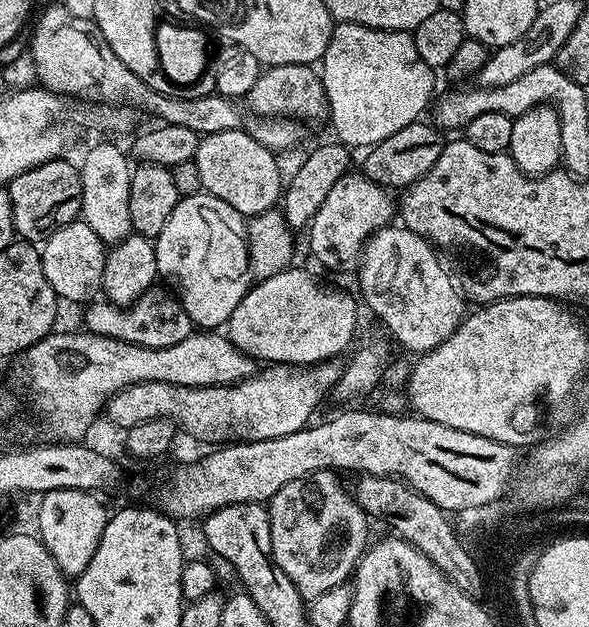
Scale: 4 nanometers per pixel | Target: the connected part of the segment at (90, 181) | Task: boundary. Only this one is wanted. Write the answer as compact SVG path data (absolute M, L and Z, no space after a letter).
M99 142L91 147L80 163L82 176L82 208L80 217L106 245L112 246L130 235L132 221L129 219L129 184L131 163L122 150L111 142Z

